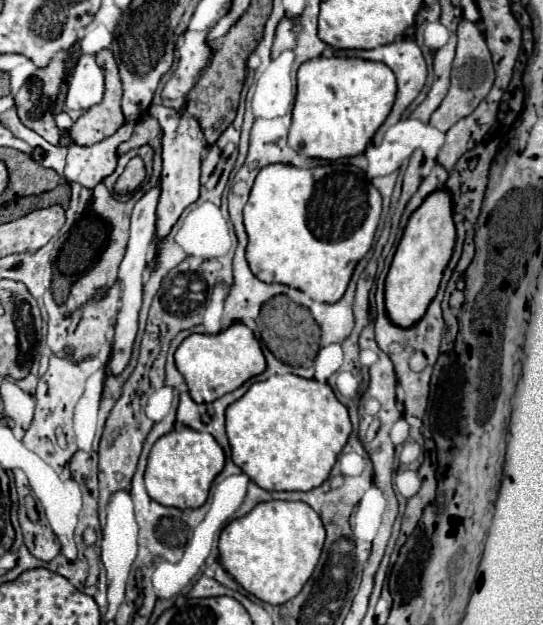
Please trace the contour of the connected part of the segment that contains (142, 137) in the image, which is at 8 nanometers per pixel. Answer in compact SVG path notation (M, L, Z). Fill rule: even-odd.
M144 116L138 120L132 138L118 148L118 154L124 154L132 148L140 148L144 144L150 144L156 152L156 158L160 158L160 138L162 138L162 130L160 130L158 120L152 116Z

